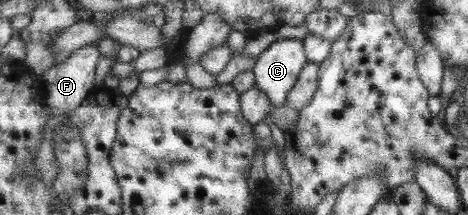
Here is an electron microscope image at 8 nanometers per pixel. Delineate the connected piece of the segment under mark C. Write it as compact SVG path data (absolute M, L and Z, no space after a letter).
M303 39L276 41L254 64L257 88L272 100L276 108L284 106L308 62Z

